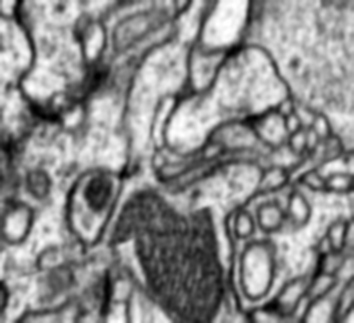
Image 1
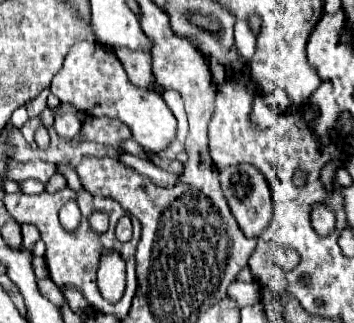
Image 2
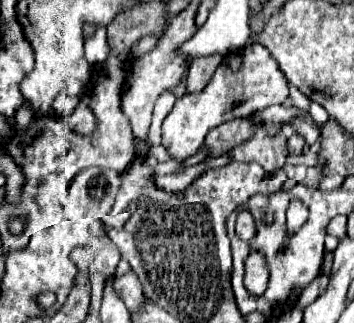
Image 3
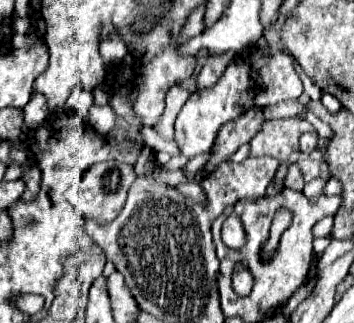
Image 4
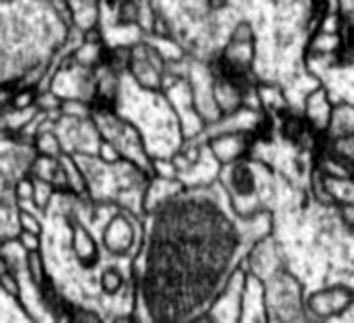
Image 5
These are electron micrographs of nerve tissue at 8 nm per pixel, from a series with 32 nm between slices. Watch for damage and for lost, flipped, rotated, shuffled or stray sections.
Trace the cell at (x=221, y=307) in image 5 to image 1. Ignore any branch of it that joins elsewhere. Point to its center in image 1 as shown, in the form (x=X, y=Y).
(x=120, y=290)

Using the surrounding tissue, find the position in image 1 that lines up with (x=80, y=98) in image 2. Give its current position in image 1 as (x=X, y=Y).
(x=259, y=103)

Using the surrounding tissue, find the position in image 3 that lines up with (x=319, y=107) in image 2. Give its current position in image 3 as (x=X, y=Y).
(x=20, y=111)

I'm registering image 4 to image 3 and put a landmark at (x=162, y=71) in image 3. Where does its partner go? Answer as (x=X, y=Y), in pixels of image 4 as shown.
(x=176, y=67)

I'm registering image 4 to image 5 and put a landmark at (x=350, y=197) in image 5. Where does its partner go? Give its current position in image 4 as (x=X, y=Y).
(x=3, y=197)

